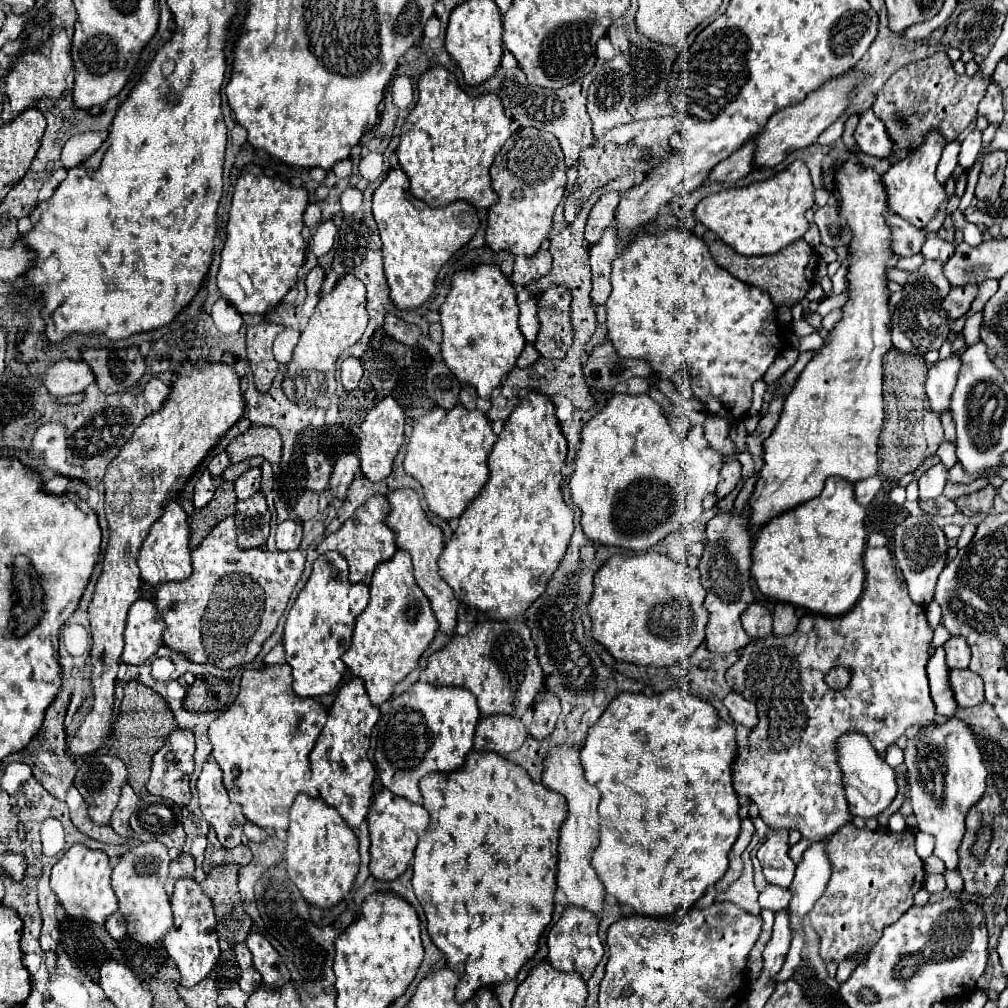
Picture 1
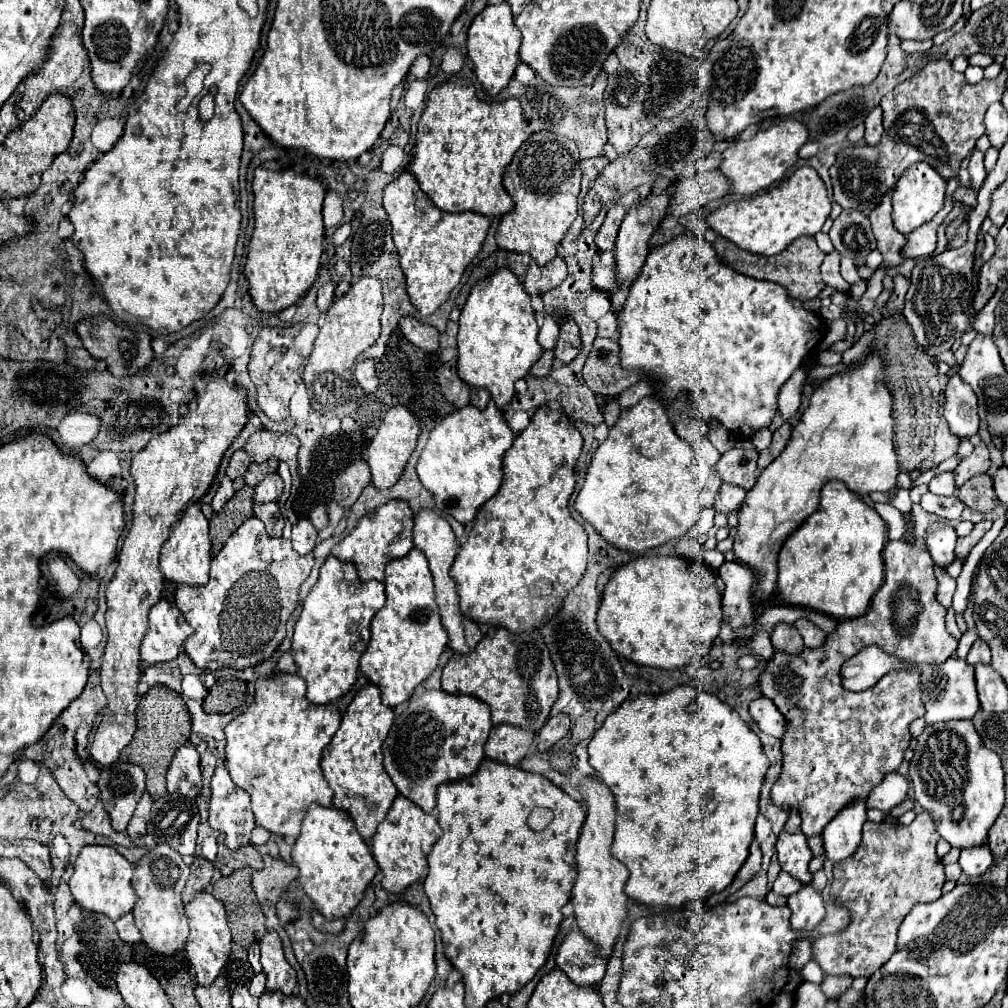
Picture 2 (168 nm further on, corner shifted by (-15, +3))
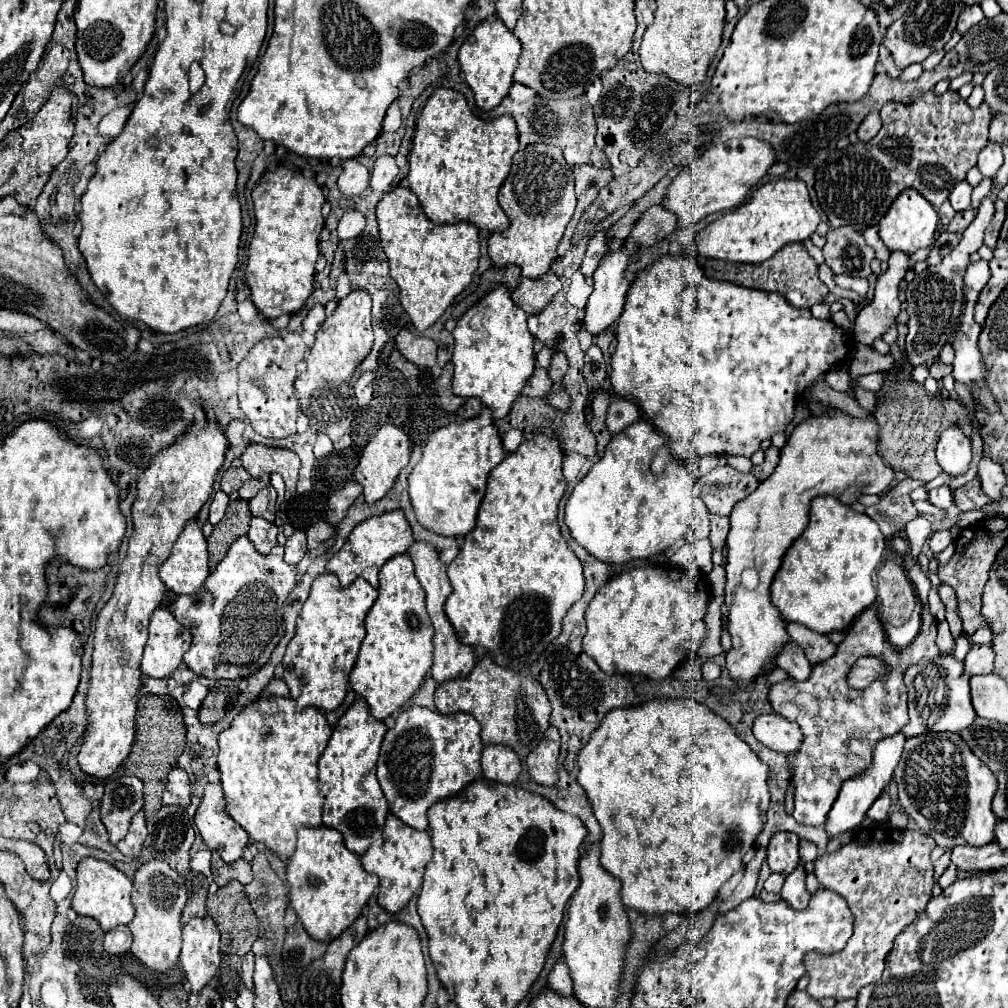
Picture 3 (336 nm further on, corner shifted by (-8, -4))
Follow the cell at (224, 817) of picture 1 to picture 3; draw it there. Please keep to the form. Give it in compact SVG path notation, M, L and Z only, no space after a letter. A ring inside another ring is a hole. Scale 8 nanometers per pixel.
M219 782L205 786L195 824L207 848L217 850L225 862L235 862L243 856L249 834L227 814L227 800Z

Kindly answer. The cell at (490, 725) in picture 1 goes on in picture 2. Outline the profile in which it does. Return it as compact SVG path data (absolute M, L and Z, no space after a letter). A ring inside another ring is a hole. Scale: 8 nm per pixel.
M498 725L490 731L490 737L484 745L486 759L518 765L534 743L534 733L514 727L514 725Z

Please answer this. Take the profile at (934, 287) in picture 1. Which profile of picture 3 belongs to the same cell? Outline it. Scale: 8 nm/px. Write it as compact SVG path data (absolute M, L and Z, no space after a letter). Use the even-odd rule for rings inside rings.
M989 192L981 200L981 204L975 212L975 220L961 234L961 242L955 246L955 250L951 254L947 254L941 260L941 264L929 266L921 274L915 274L915 278L907 286L905 296L907 296L907 314L909 314L907 328L909 328L909 332L907 332L907 340L905 340L905 352L909 356L909 364L913 364L913 366L933 362L933 358L939 356L941 348L957 334L959 316L961 316L963 306L965 306L963 276L965 276L965 270L969 266L969 254L977 252L979 246L983 244L983 232L985 232L987 224L993 218L993 212L995 212L995 200L993 198L995 198L993 192Z

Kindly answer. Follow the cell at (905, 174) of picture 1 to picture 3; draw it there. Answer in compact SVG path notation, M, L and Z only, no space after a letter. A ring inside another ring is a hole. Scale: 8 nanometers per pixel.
M907 188L895 198L895 202L889 206L887 214L879 222L879 236L891 252L903 250L913 254L919 248L925 248L931 244L937 224L939 224L939 216L937 216L937 210L931 206L931 202L925 196L921 196L915 188Z

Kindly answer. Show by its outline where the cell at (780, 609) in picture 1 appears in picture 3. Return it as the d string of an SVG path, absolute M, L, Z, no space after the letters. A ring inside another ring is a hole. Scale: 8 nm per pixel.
M797 622L787 624L787 634L795 644L799 644L803 648L803 652L811 664L827 660L837 650L837 646L831 644L825 634L819 634L803 624L797 624Z

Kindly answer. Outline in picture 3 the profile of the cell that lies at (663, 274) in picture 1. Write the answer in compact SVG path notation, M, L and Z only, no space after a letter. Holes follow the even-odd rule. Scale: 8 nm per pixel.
M665 254L637 274L627 292L615 338L617 348L609 374L613 390L637 400L657 432L669 438L669 448L677 458L691 450L699 456L741 454L751 458L763 440L791 422L797 396L849 354L847 332L831 320L811 316L809 308L793 308L781 294L709 280L697 258L687 254Z

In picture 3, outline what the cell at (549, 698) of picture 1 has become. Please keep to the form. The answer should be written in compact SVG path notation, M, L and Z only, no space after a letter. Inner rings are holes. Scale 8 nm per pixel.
M549 726L539 746L527 756L527 768L535 782L553 786L557 782L557 758L561 748L561 736L555 726Z

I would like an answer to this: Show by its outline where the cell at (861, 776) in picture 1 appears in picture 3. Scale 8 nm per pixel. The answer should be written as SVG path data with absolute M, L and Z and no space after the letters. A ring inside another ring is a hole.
M883 792L883 794L873 802L873 806L869 808L867 816L869 816L871 820L875 820L875 822L883 822L883 820L887 820L887 816L889 816L889 806L891 806L891 798L889 798L887 792Z

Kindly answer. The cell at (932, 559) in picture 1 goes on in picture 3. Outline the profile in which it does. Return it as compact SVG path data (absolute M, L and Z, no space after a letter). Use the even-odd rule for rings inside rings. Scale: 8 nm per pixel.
M941 530L941 532L935 532L935 534L931 536L931 540L929 540L929 548L931 548L933 554L939 554L939 552L945 550L951 542L953 542L951 534L949 534L947 530Z

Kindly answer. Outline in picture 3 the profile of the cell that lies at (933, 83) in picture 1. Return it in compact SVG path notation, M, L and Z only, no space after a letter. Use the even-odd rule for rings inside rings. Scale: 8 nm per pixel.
M927 90L911 104L887 102L879 114L883 126L869 144L835 150L817 166L815 190L831 228L849 224L863 232L885 216L901 190L911 186L939 208L949 198L953 186L977 164L981 148L987 144L991 120L991 110L985 102L971 110L953 90L941 96Z

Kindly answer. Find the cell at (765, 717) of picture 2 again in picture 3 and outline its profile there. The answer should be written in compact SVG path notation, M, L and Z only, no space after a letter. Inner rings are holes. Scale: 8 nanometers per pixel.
M761 714L753 722L753 736L769 746L771 750L777 750L781 754L795 752L801 746L801 732L797 724L777 716L777 714Z

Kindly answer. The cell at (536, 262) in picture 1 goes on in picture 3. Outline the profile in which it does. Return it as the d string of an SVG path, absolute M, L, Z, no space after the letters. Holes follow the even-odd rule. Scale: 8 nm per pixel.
M547 272L541 278L521 276L519 286L511 294L511 298L527 314L539 314L559 290L561 290L561 282L553 272Z

